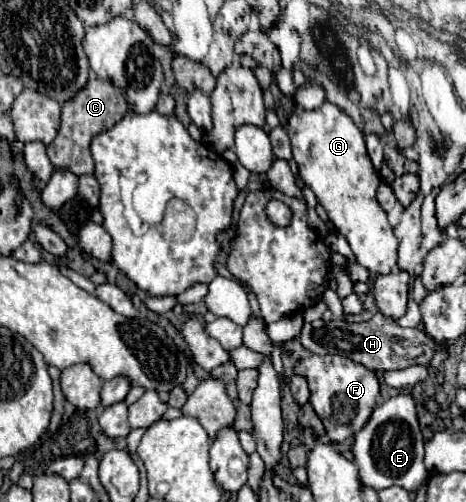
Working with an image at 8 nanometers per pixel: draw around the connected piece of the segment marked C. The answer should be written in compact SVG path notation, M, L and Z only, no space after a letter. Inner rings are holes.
M89 79L89 83L71 99L63 105L61 109L61 129L57 137L53 139L51 145L47 145L47 155L55 167L67 167L67 171L75 175L85 175L93 173L95 163L89 151L91 139L107 129L111 129L119 119L123 119L127 109L125 93L119 91L117 87L109 85L107 81L101 79Z

